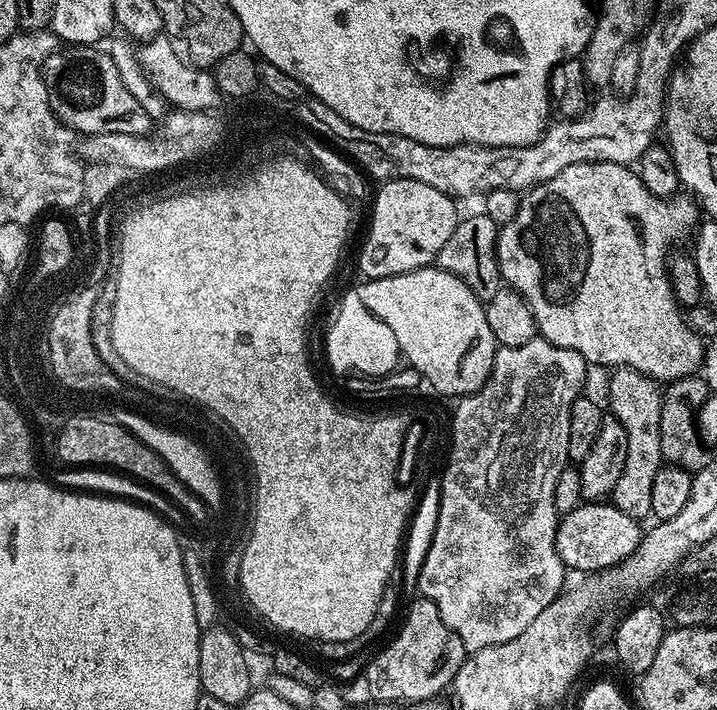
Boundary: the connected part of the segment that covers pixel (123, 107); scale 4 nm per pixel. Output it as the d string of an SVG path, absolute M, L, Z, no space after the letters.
M74 46L57 50L47 59L44 63L44 80L52 112L66 127L82 136L102 133L149 135L153 129L151 116L124 82L117 64L100 50L96 46Z

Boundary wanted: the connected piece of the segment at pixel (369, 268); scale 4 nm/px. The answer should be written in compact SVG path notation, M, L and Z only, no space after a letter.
M385 180L377 188L380 189L372 204L372 221L360 248L358 265L370 274L370 280L429 267L439 257L450 234L454 234L457 201L442 190L434 190L434 186L426 186L426 182Z

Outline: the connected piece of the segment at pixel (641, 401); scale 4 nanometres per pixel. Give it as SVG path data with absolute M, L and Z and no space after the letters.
M618 368L611 375L607 411L611 419L617 420L622 430L626 430L626 463L622 466L618 486L614 486L610 500L618 510L622 510L622 514L630 514L635 520L644 522L652 516L651 486L654 486L654 474L658 474L664 460L661 435L658 434L662 388L657 381L633 368Z

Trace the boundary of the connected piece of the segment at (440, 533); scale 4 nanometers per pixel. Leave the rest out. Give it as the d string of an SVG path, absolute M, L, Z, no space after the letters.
M537 338L526 342L526 346L513 348L497 347L494 366L490 370L490 378L478 391L470 393L459 401L456 413L452 416L452 449L448 452L448 465L444 468L444 476L439 477L441 500L438 510L437 528L433 541L426 551L426 560L422 562L418 583L419 595L423 599L434 602L438 606L438 614L442 614L442 622L462 638L465 649L474 653L479 648L498 646L502 642L510 642L510 638L518 638L550 602L554 602L561 592L565 591L564 575L566 569L562 558L558 558L556 549L556 526L558 513L554 506L554 482L558 482L558 474L569 463L568 443L570 442L570 406L585 391L584 379L588 376L590 365L574 350L566 350L562 346L554 346L548 340Z

